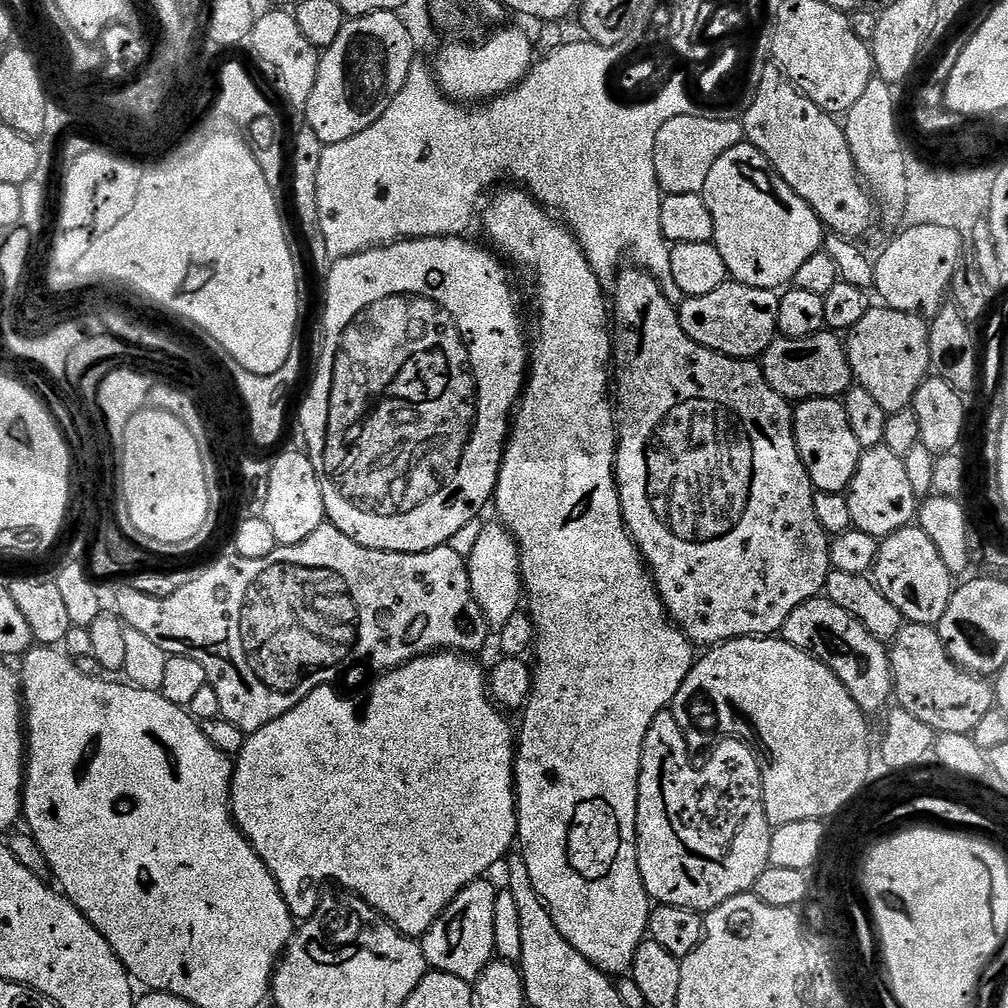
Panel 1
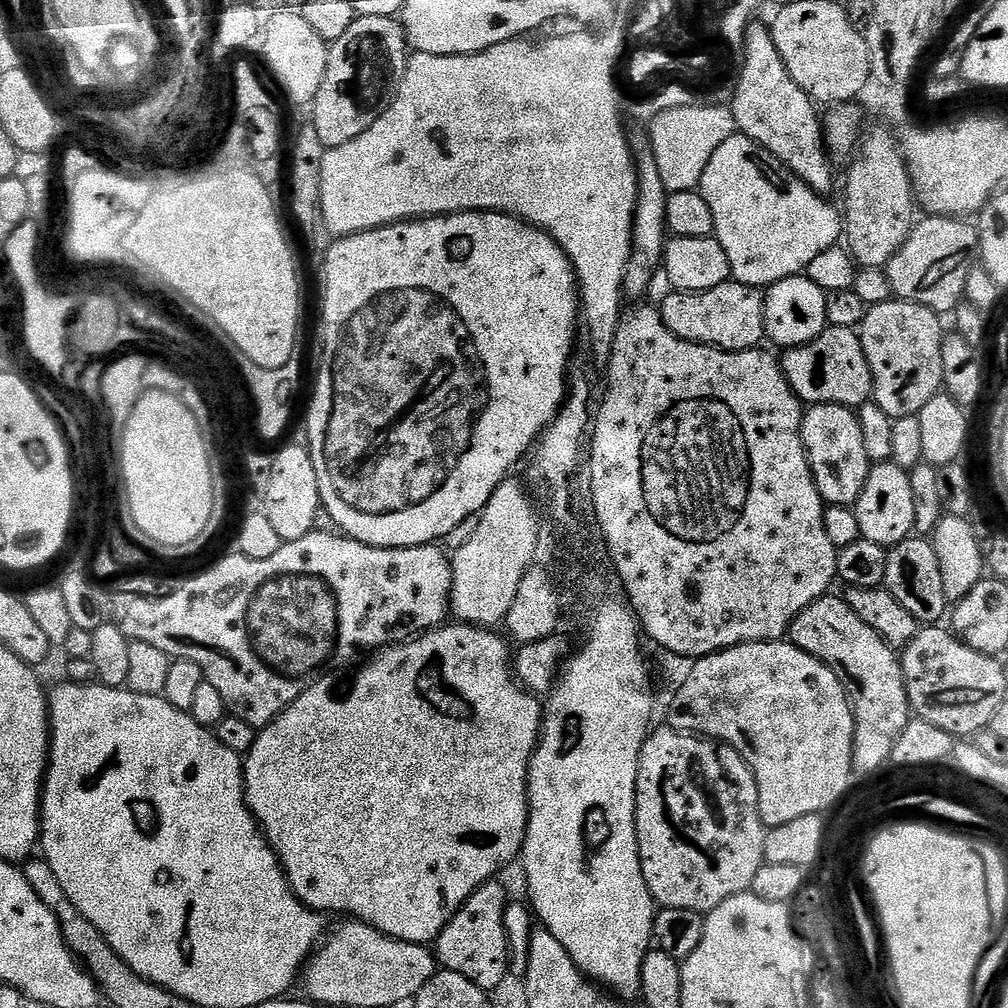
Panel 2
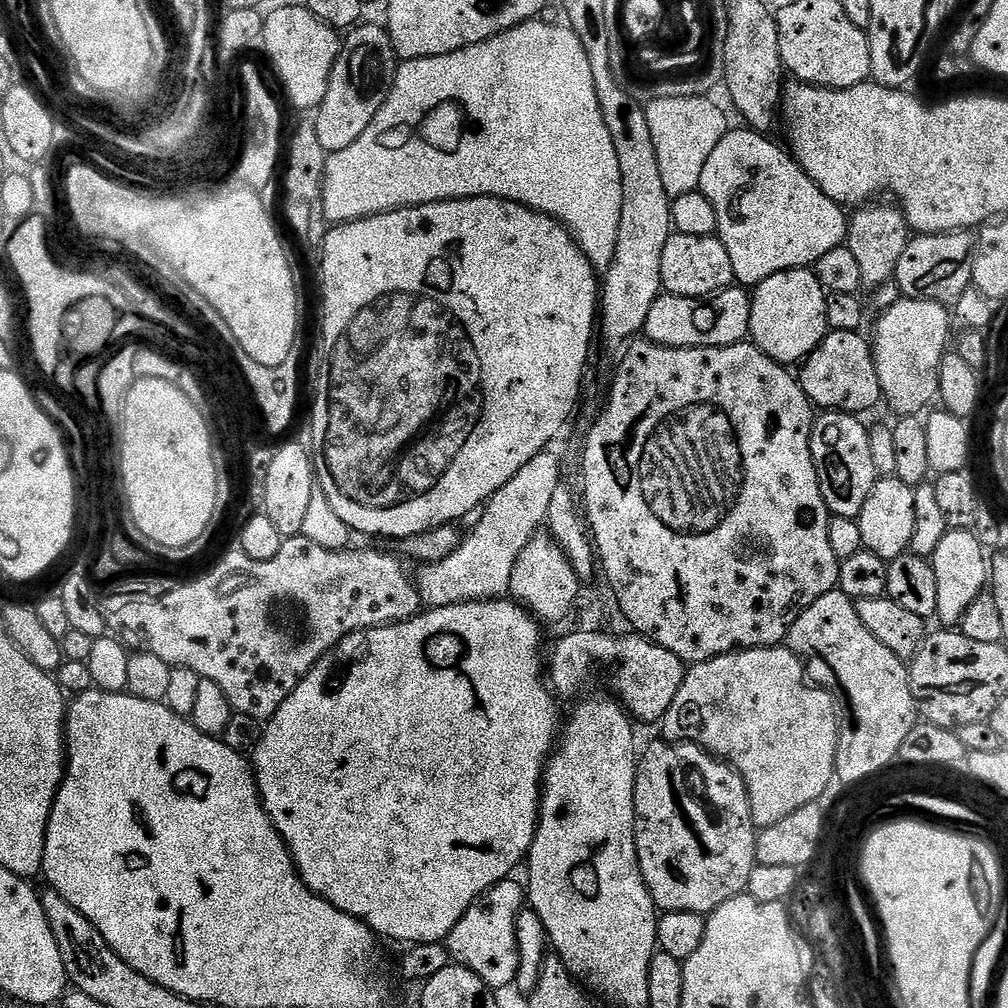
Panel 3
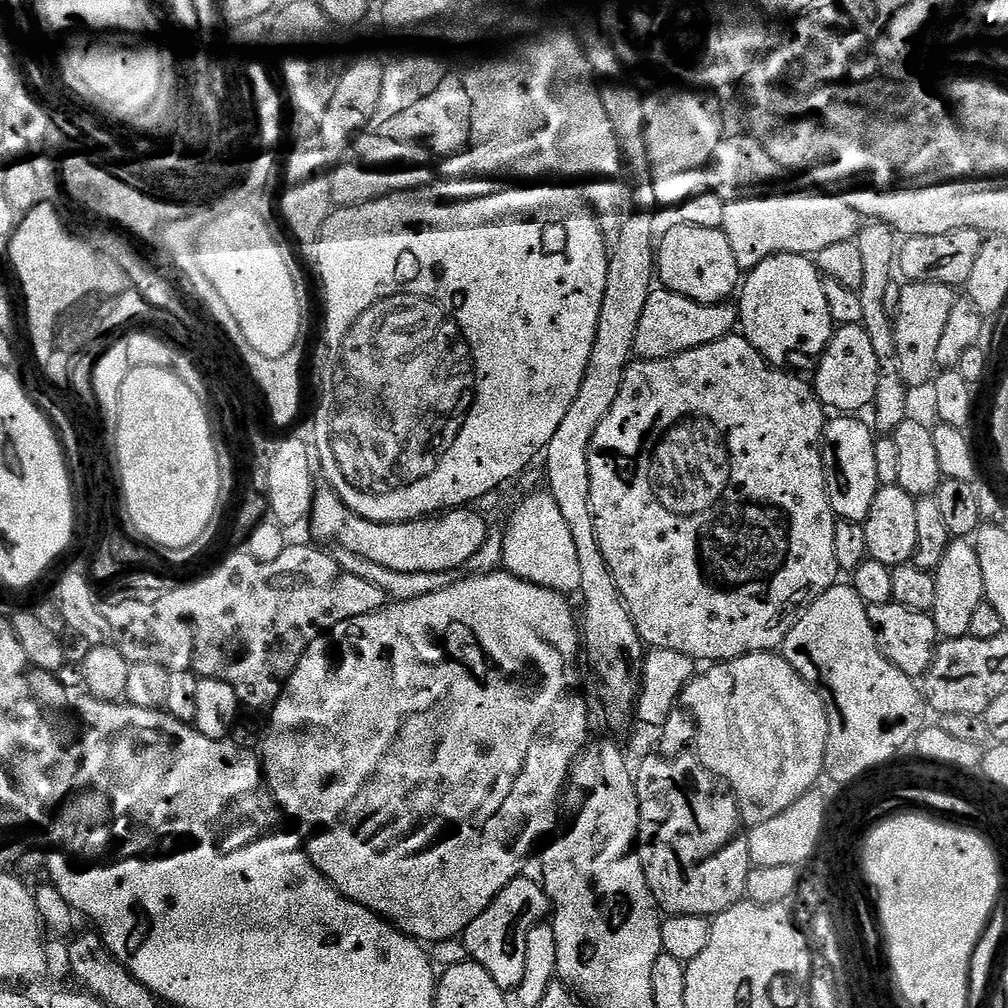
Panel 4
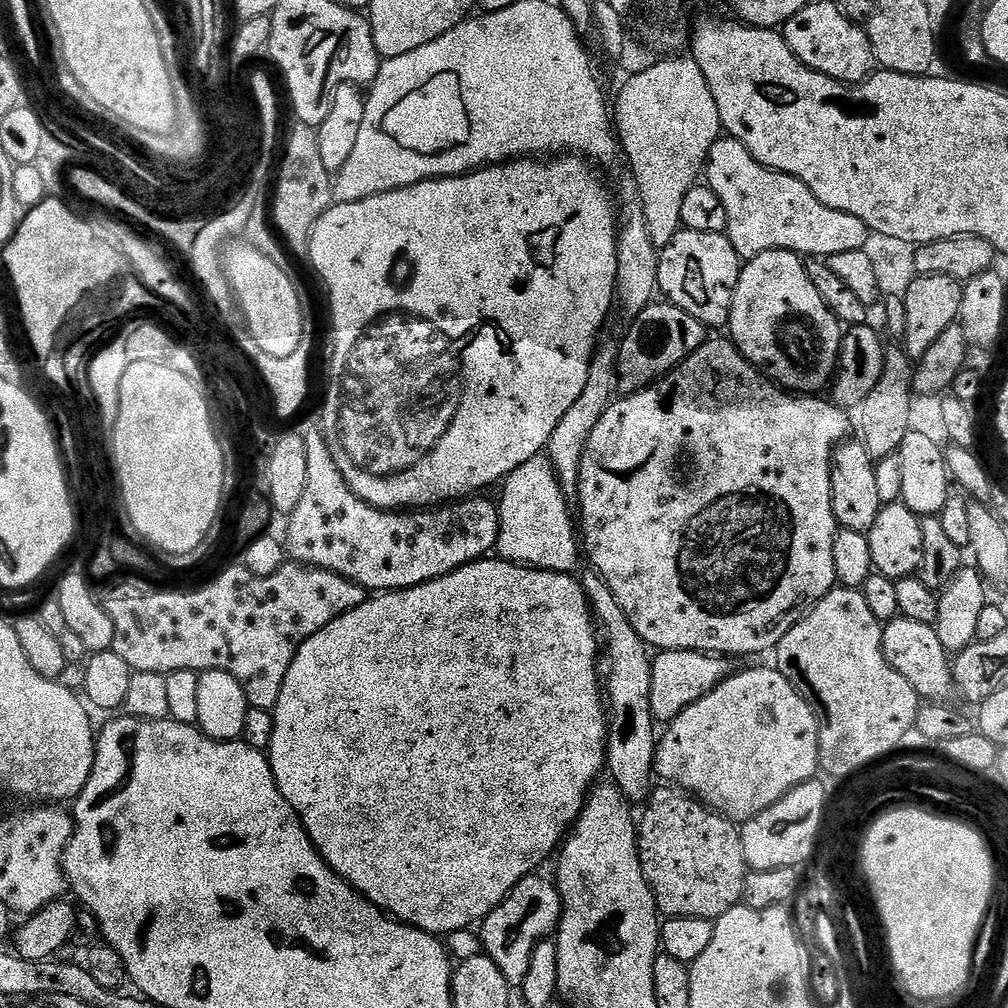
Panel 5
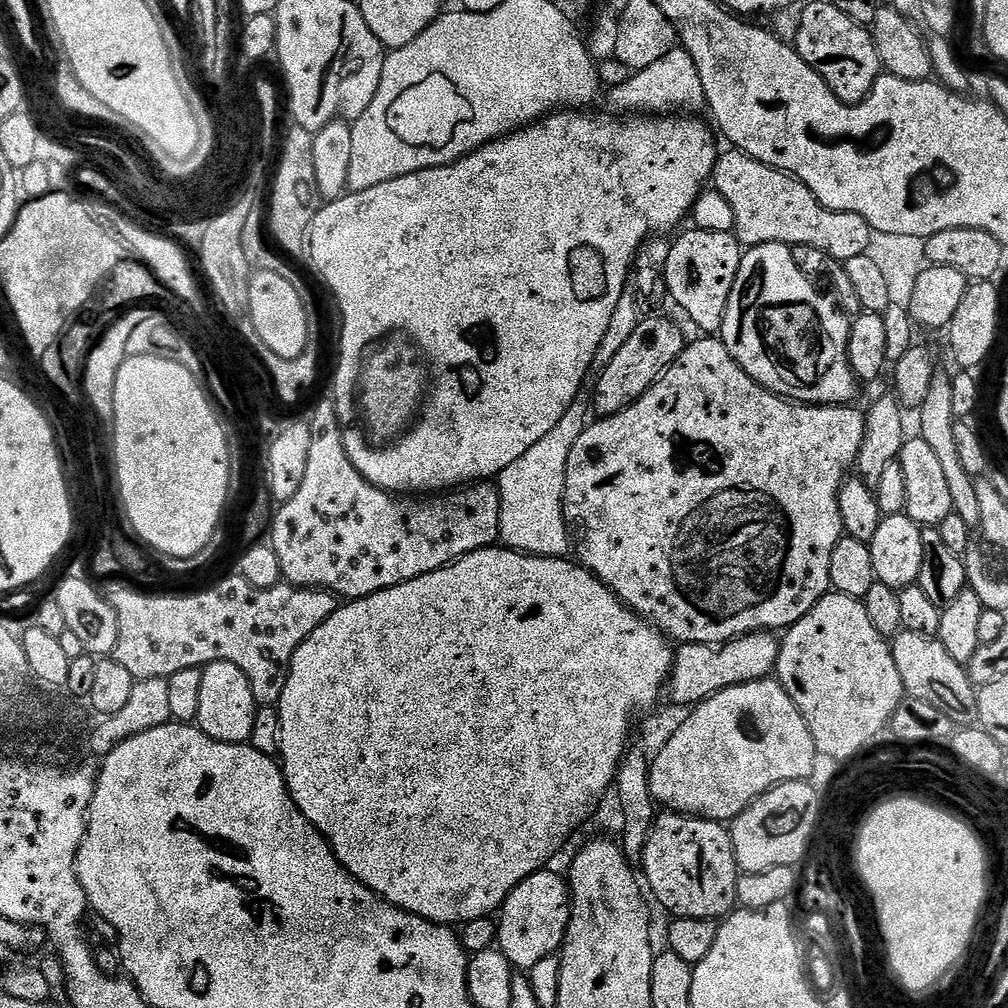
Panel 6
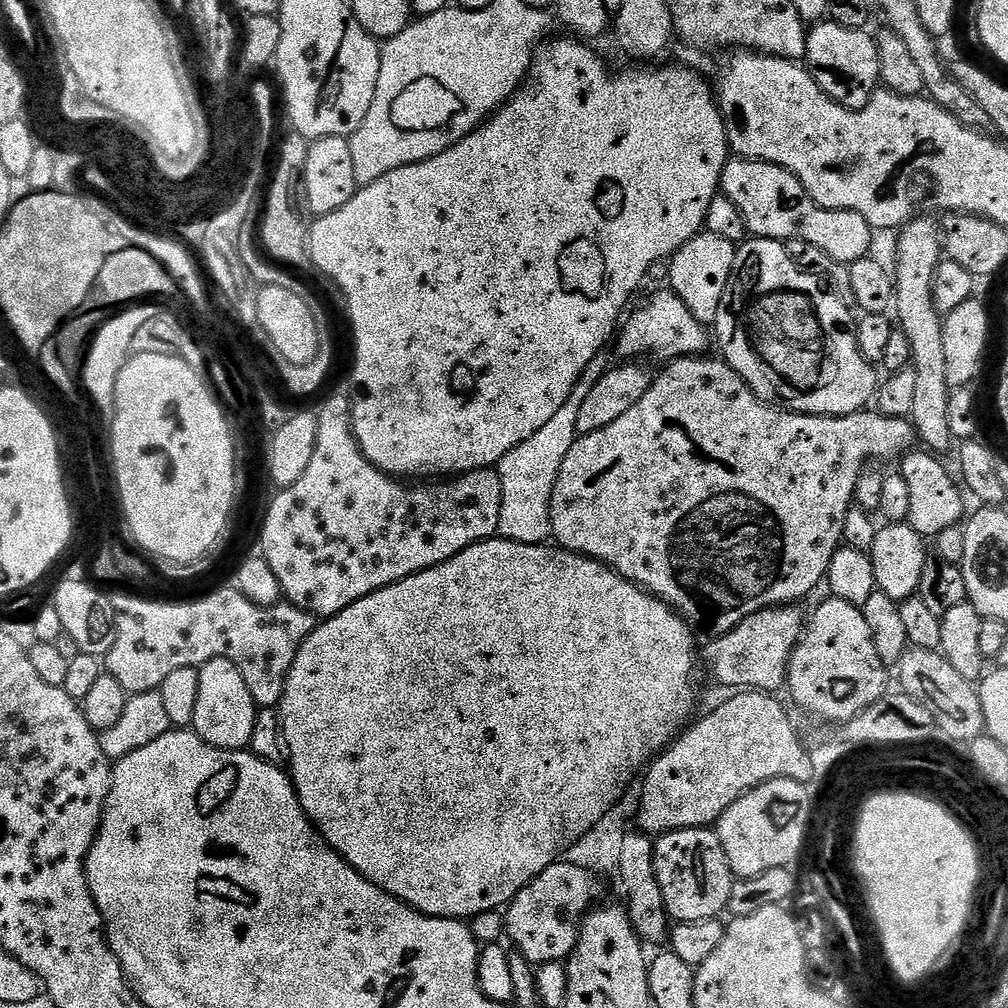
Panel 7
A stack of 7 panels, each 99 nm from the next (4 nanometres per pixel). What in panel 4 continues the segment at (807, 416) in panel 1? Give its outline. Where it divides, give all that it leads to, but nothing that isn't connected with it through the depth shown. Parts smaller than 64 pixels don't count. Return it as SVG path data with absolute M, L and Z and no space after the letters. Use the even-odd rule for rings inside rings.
M840 414L832 419L825 423L822 437L827 507L840 520L863 524L870 514L870 506L874 506L876 492L882 486L878 478L878 466L874 462L877 437L872 436L873 429L868 429L855 415Z

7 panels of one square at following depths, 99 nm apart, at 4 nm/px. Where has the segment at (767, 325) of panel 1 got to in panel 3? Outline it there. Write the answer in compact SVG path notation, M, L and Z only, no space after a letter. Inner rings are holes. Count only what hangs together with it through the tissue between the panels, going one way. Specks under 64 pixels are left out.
M740 286L726 288L707 302L661 294L654 306L650 306L643 335L663 348L725 348L743 344L750 336L751 310L752 297Z

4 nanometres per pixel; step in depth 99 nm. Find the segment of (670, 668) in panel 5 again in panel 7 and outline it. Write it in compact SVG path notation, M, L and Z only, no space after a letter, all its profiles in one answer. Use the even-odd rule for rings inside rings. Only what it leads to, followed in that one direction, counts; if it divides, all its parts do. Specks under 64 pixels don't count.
M781 606L779 608L767 608L758 610L758 614L750 614L741 624L736 625L732 632L725 632L722 636L709 639L709 644L702 648L702 660L708 663L712 676L724 688L728 690L755 690L776 694L785 687L788 678L788 659L792 651L796 649L796 643L800 641L804 633L806 623L805 613L799 612L796 606Z

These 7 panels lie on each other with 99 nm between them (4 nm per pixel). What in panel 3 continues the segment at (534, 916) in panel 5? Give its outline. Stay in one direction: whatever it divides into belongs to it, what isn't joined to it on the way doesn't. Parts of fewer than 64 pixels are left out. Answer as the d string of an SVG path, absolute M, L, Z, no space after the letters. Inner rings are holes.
M509 878L498 882L490 891L485 892L479 900L476 900L470 910L454 926L454 930L448 936L446 947L448 955L457 964L468 968L482 982L486 982L489 988L501 990L511 989L516 982L518 974L518 918L526 908L526 888L516 878Z

